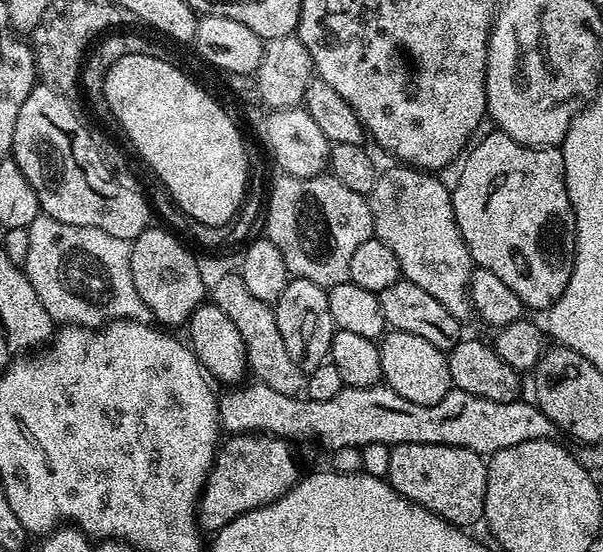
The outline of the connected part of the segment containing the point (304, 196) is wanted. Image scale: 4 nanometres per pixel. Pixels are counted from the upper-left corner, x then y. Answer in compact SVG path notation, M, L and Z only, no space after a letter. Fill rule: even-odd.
M327 172L311 178L295 178L292 174L279 176L271 186L267 206L265 202L265 218L266 214L265 237L277 244L281 256L285 256L288 275L311 280L324 288L348 281L353 252L375 232L370 201L345 188L341 180Z

